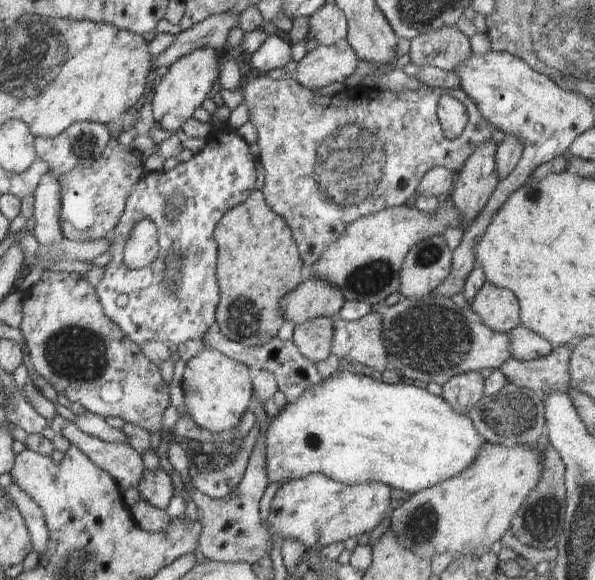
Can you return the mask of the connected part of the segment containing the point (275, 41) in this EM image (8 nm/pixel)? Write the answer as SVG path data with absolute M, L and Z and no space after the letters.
M269 30L265 42L250 56L251 65L261 74L271 69L286 67L291 61L293 61L291 44L281 33Z

